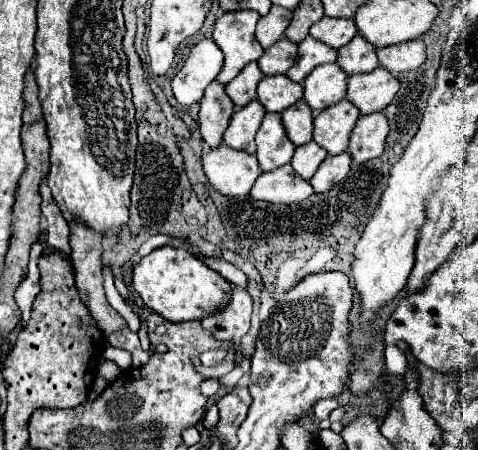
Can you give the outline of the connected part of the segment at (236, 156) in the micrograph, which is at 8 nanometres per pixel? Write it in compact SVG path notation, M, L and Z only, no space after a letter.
M226 143L204 153L202 165L212 187L228 197L248 195L256 177L262 173L256 155L230 149Z

